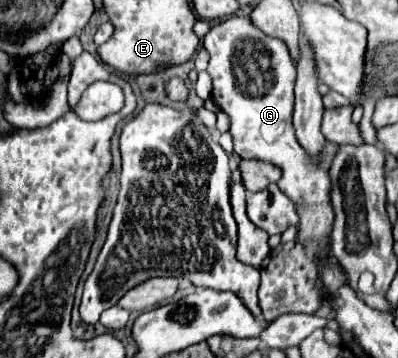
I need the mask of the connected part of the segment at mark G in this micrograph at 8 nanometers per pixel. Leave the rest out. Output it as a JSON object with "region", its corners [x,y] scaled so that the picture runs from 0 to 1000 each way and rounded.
{"region":[[[573,47],[543,64],[513,103],[513,131],[528,148],[523,209],[538,226],[533,277],[568,316],[568,260],[583,260],[578,377],[588,427],[608,444],[653,444],[709,472],[698,522],[744,567],[754,601],[749,668],[789,668],[829,679],[839,589],[829,573],[829,450],[844,433],[844,399],[819,394],[804,455],[784,455],[744,399],[734,360],[739,304],[739,170],[704,109],[663,103],[653,81],[633,75],[623,47]]]}

